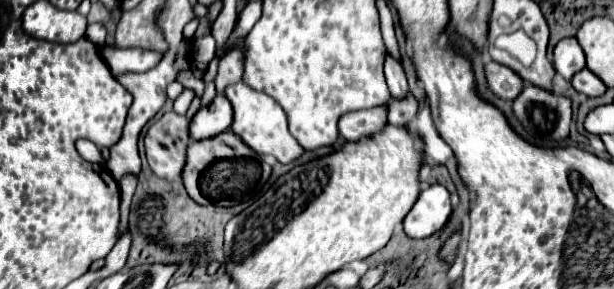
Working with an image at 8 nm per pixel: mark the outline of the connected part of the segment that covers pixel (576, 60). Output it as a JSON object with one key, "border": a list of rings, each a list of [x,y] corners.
{"border":[[[569,37],[569,39],[563,39],[557,43],[555,53],[553,53],[553,65],[567,81],[577,71],[585,69],[585,55],[575,37]]]}

